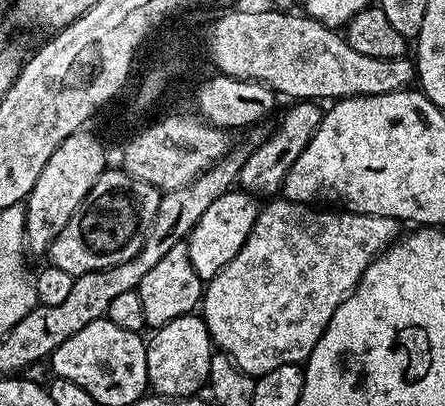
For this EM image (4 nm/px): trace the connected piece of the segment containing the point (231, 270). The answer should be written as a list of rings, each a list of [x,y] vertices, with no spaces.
[[[271,199],[268,201],[271,202],[260,208],[257,219],[247,236],[247,242],[237,251],[237,255],[233,255],[233,259],[229,259],[227,266],[212,281],[206,282],[201,302],[201,316],[203,322],[207,325],[207,333],[211,337],[212,346],[218,352],[224,353],[241,372],[247,373],[248,376],[254,379],[264,377],[269,371],[273,371],[282,365],[299,365],[306,362],[307,357],[317,343],[317,339],[321,339],[329,319],[333,319],[333,311],[337,311],[339,304],[354,291],[355,284],[361,279],[368,263],[374,261],[388,245],[396,240],[397,234],[400,232],[398,229],[401,229],[400,222],[393,220],[392,217],[374,217],[368,213],[328,211],[323,207],[301,205],[298,201],[288,201],[286,199]]]

